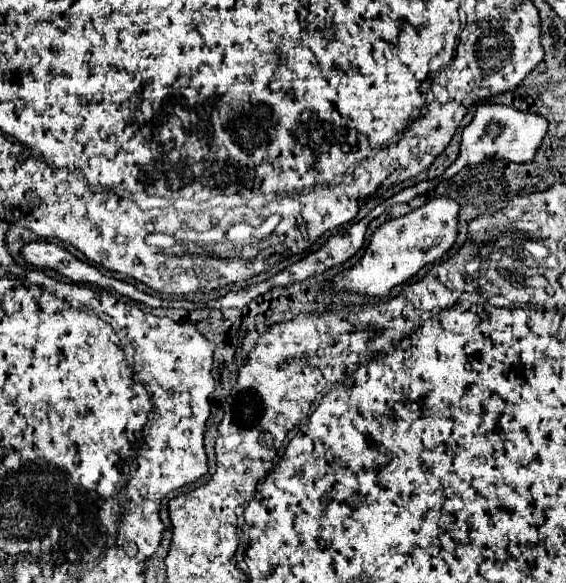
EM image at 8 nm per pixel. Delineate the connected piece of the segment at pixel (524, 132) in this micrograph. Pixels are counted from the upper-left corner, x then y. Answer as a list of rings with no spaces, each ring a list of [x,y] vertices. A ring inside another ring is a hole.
[[[480,104],[476,108],[472,122],[462,132],[460,158],[437,178],[437,181],[449,180],[460,168],[472,166],[474,162],[482,162],[484,158],[502,158],[502,160],[516,162],[516,164],[530,162],[534,158],[546,130],[548,130],[548,122],[542,116],[536,116],[536,114],[530,114],[530,112],[520,112],[512,106]]]

